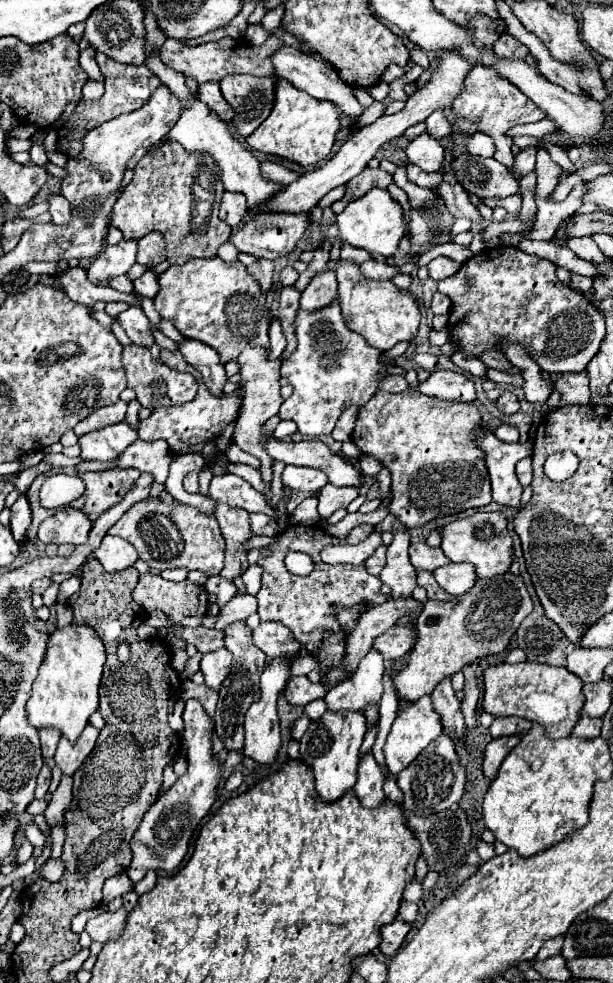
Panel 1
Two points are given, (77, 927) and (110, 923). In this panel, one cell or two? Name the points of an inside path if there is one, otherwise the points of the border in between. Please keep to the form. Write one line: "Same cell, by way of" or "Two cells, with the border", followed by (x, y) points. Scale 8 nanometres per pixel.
Two cells, with the border (84, 931), (86, 922), (89, 919), (95, 918), (96, 916), (103, 914), (105, 911), (108, 911)

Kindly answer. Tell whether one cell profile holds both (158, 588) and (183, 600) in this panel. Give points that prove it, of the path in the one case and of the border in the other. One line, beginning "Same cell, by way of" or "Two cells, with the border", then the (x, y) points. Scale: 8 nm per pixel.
Same cell, by way of (165, 602)

